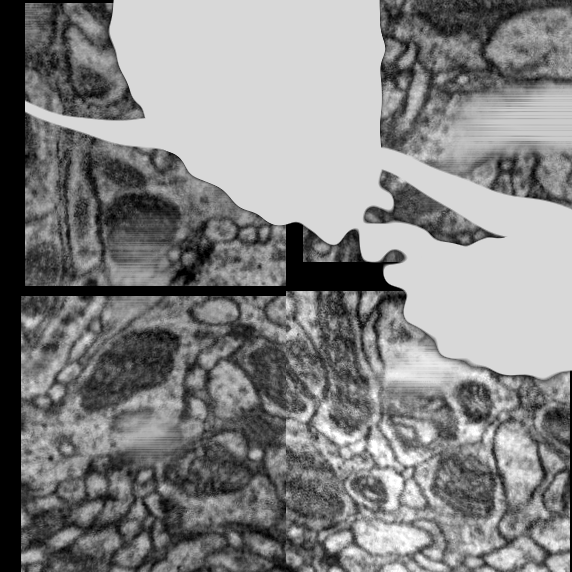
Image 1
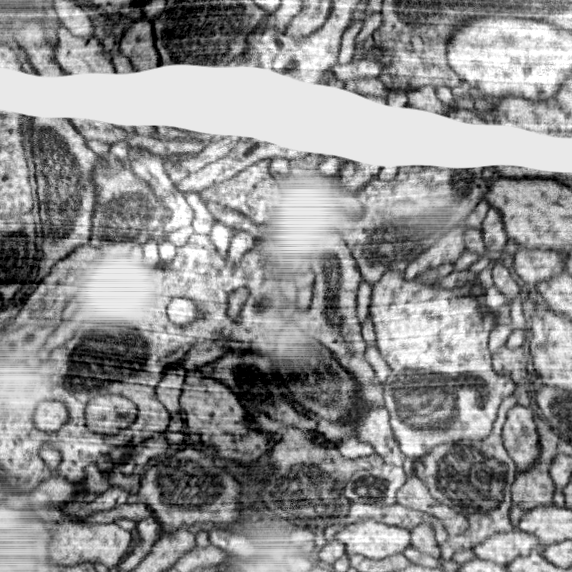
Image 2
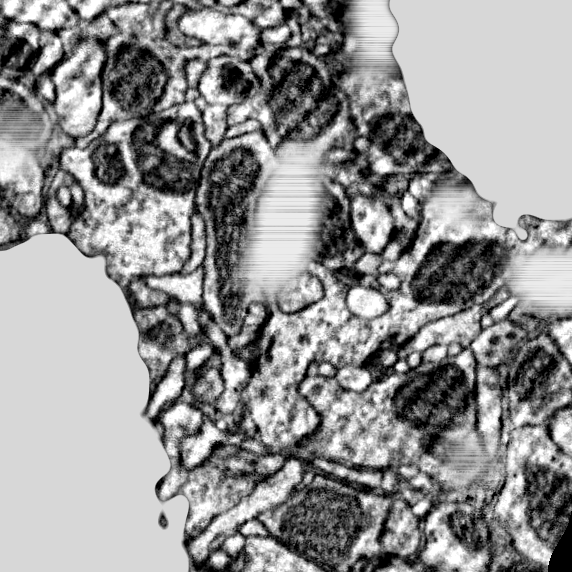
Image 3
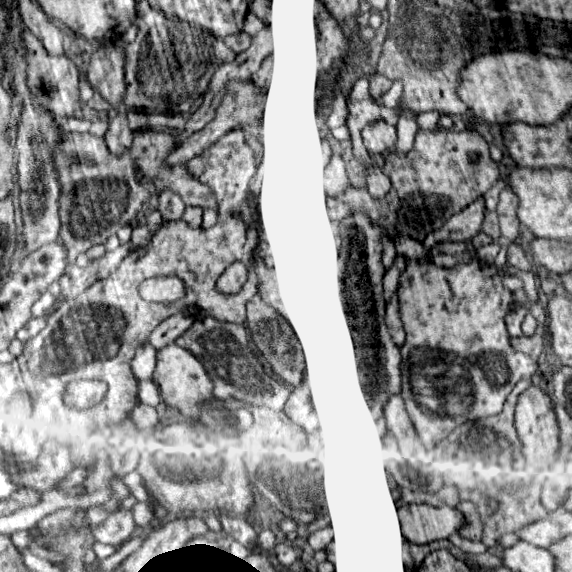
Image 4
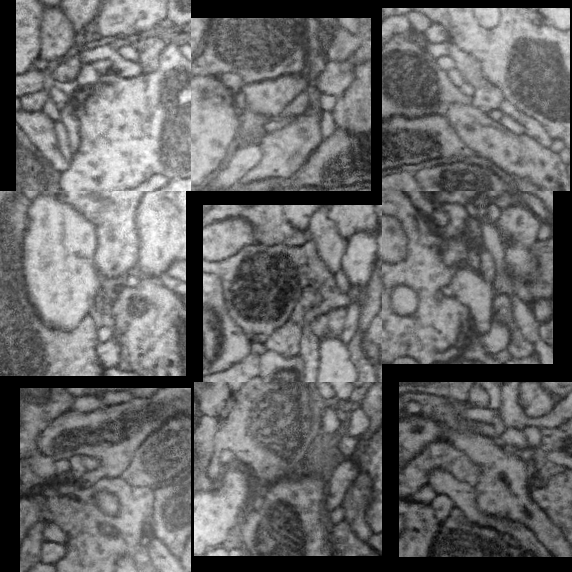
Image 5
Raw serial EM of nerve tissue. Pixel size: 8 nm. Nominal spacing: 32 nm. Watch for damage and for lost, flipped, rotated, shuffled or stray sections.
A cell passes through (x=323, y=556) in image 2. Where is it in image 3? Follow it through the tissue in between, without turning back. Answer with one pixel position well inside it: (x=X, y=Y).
(x=279, y=34)

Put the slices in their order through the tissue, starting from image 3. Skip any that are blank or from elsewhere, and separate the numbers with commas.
3, 1, 4, 5, 2

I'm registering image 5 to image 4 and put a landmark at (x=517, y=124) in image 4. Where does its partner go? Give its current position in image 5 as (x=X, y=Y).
(x=98, y=256)

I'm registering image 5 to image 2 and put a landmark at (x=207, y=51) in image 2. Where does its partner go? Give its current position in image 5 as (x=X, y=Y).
(x=279, y=25)

